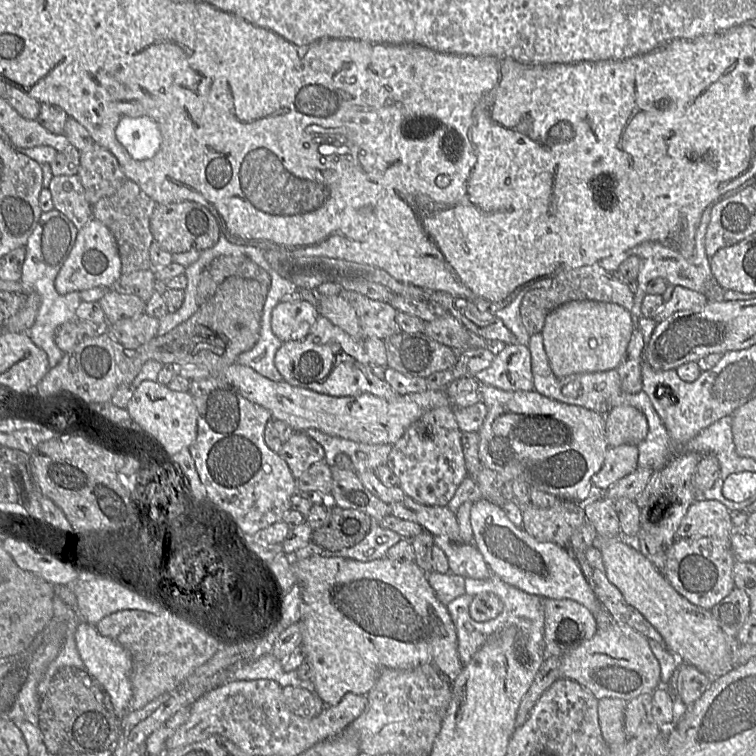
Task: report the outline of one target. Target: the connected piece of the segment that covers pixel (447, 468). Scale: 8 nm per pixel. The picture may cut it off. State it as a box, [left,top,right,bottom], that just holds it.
[386,405,468,506]

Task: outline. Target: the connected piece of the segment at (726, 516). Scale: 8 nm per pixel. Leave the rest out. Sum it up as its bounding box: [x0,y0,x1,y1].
[676,500,735,539]

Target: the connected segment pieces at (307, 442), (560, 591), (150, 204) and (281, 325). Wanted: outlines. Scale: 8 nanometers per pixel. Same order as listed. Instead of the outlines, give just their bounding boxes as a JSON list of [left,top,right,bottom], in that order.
[[279,432,325,480],[470,499,602,613],[91,180,157,275],[271,300,319,343]]

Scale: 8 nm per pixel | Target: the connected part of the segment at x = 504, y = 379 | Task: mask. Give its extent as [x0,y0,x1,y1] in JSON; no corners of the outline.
[476,345,534,391]

